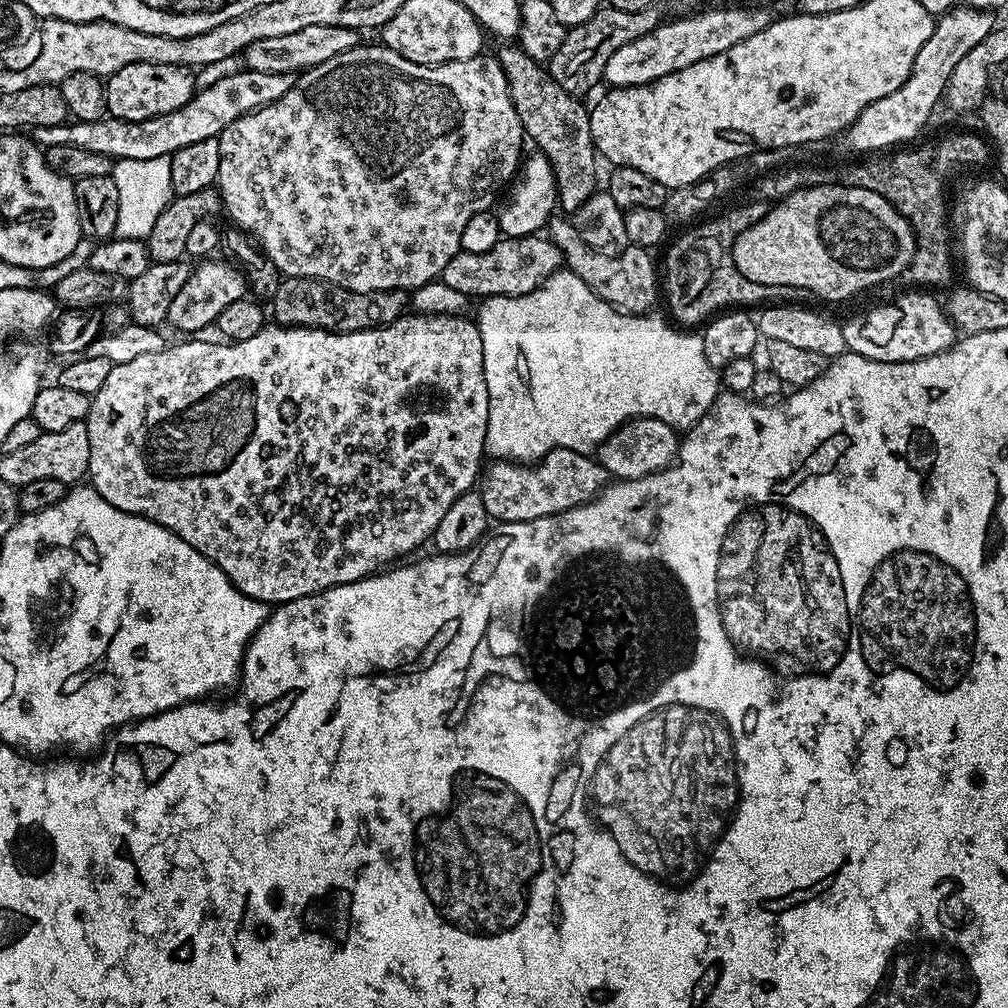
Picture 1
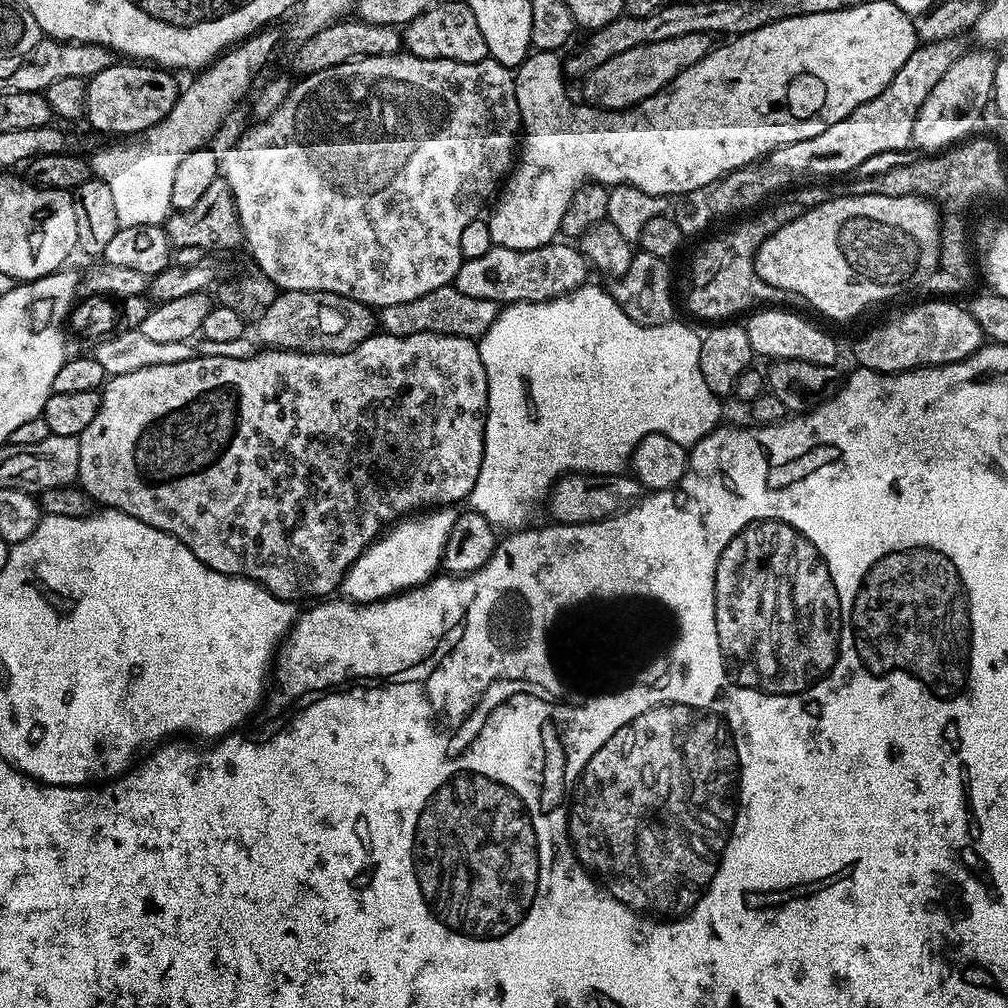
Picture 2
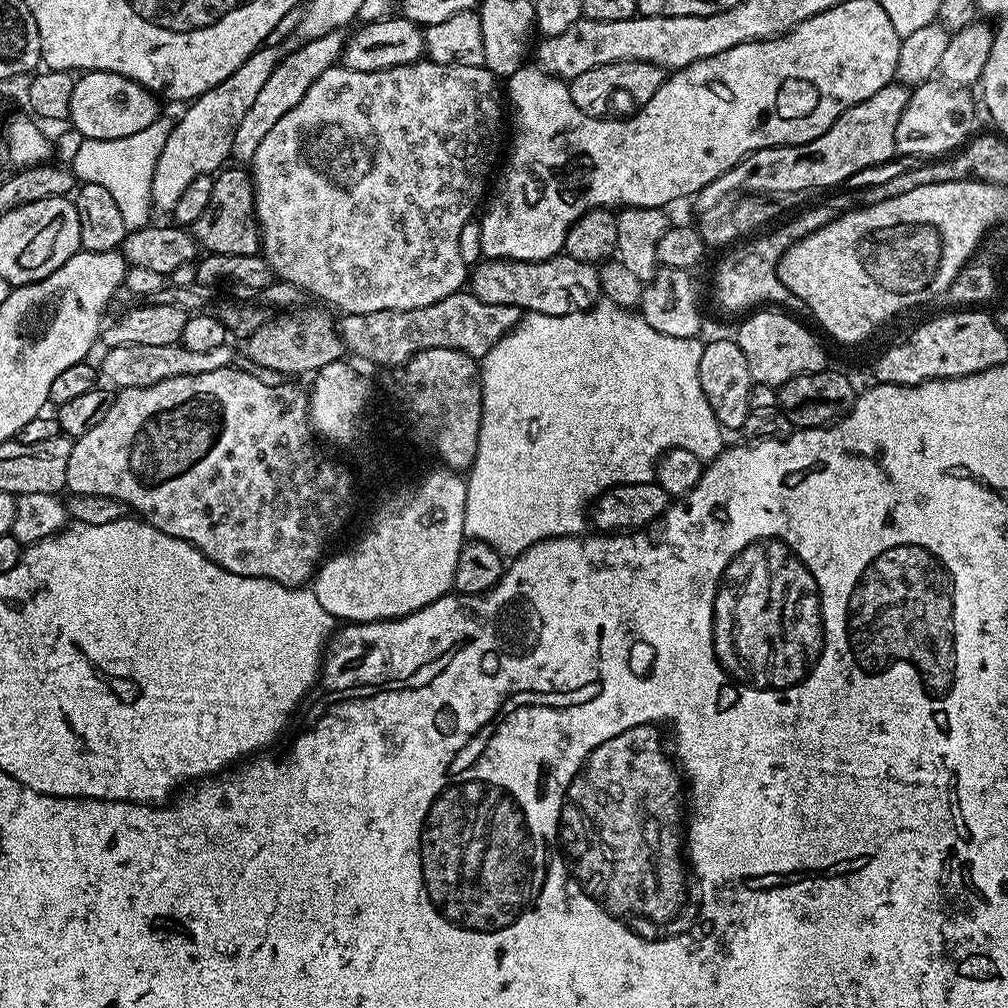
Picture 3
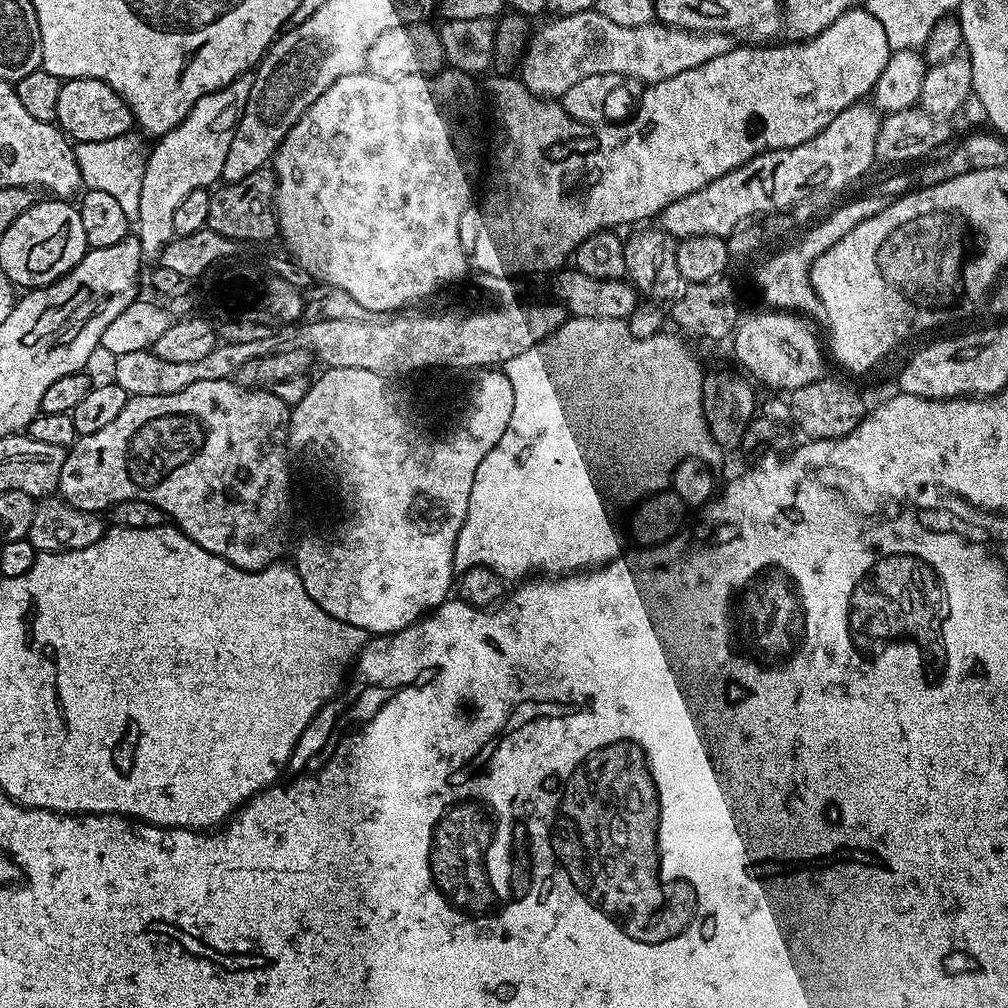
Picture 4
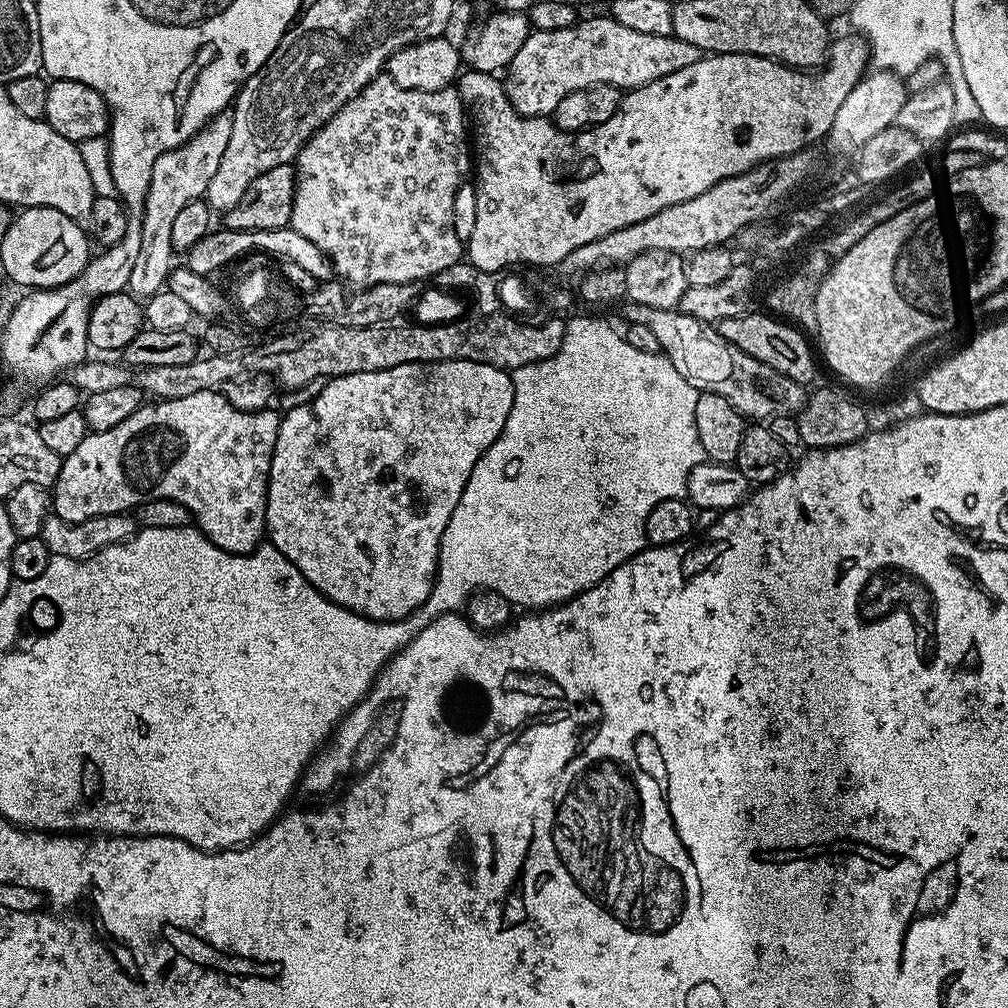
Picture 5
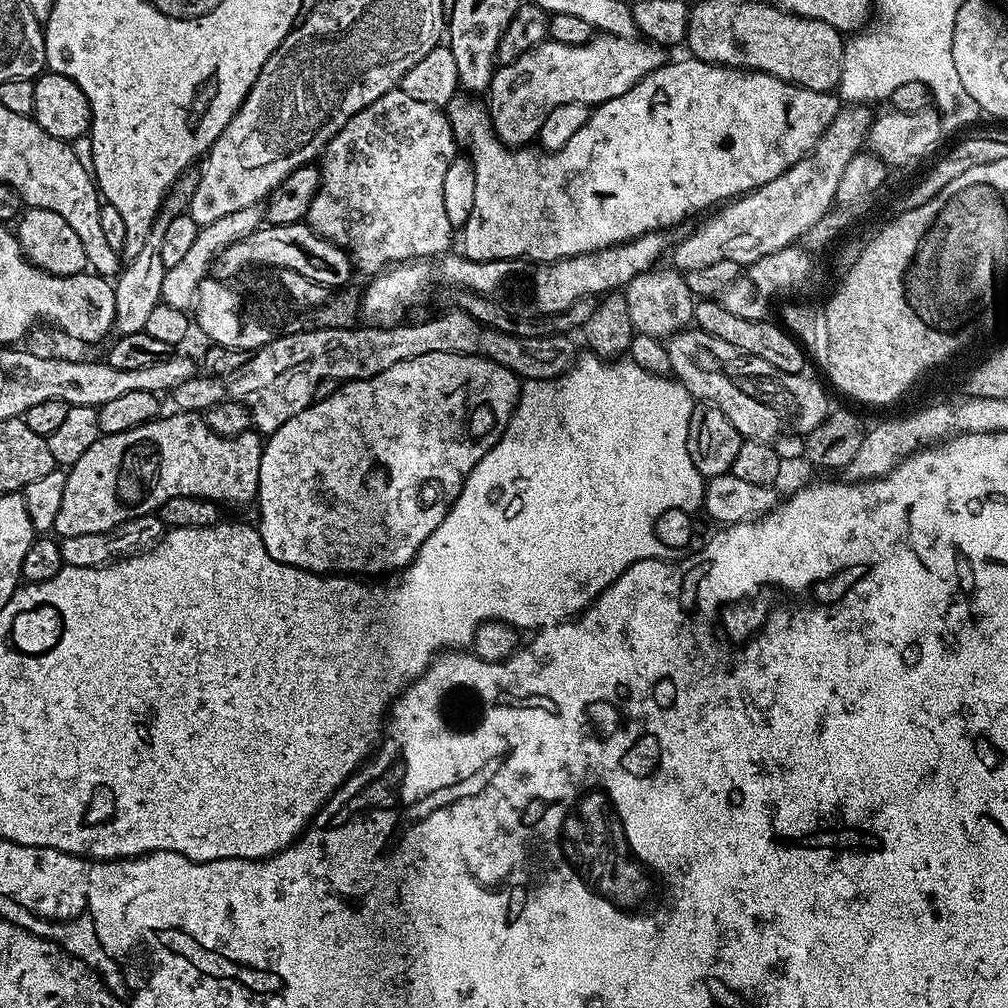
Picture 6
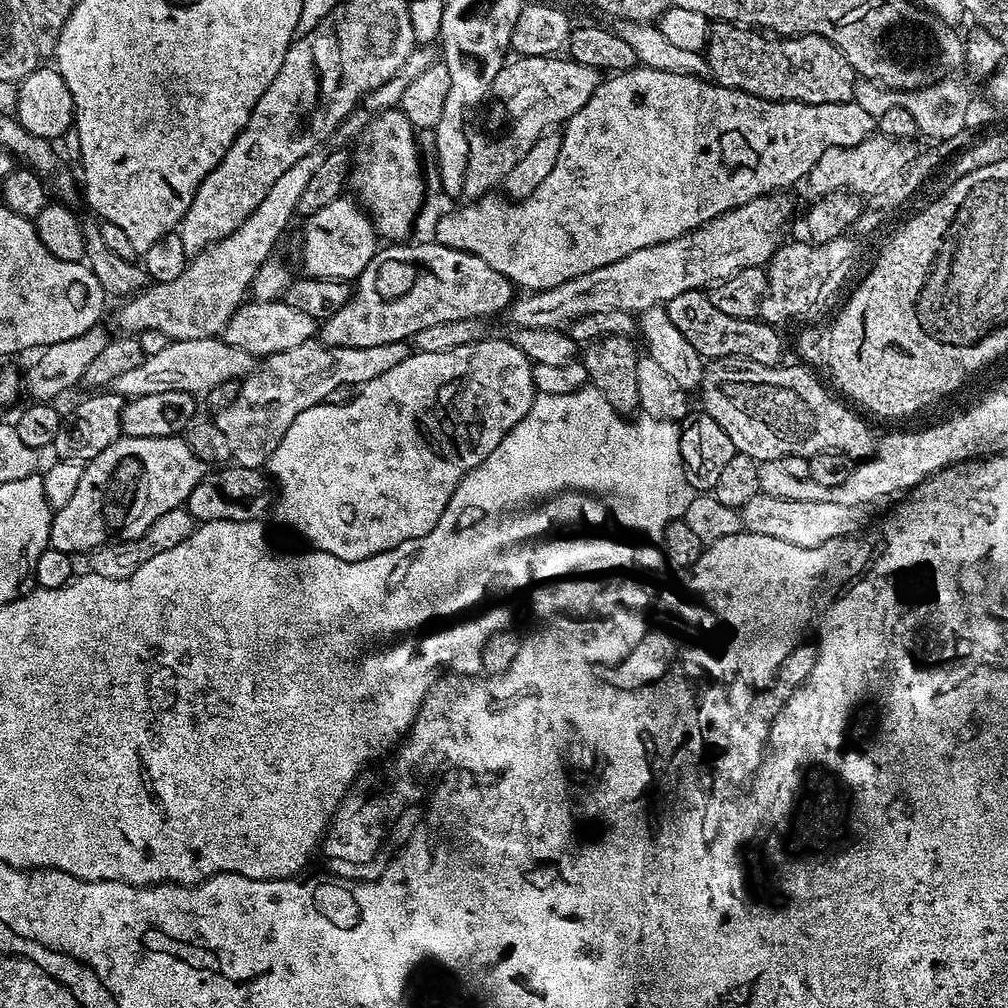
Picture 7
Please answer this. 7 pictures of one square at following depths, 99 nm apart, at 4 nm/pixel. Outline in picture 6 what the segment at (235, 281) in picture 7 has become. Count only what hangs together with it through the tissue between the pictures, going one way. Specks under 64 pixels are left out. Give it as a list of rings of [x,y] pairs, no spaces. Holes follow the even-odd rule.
[[[260,204],[242,206],[242,210],[234,210],[230,214],[218,218],[218,222],[210,222],[201,227],[200,233],[194,238],[190,250],[182,259],[178,266],[167,269],[162,278],[162,290],[160,291],[161,301],[172,310],[188,310],[196,304],[196,292],[199,284],[211,273],[212,264],[216,261],[222,250],[242,238],[246,238],[251,232],[256,231],[262,224],[262,208]]]

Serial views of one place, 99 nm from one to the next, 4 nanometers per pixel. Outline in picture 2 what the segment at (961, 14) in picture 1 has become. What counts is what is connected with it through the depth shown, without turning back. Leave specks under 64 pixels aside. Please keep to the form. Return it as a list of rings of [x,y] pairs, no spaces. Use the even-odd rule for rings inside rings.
[[[960,38],[935,40],[929,44],[921,43],[919,46],[913,47],[910,58],[906,58],[906,62],[902,62],[902,70],[898,70],[894,74],[894,78],[888,83],[886,90],[882,90],[882,94],[878,94],[870,102],[858,106],[858,110],[854,110],[849,116],[842,118],[842,122],[834,122],[834,126],[822,130],[822,134],[809,140],[790,142],[786,146],[775,148],[774,151],[768,153],[767,163],[777,172],[793,174],[809,172],[812,176],[840,176],[843,172],[852,172],[855,168],[862,167],[867,160],[872,160],[875,156],[884,156],[887,152],[900,152],[904,147],[909,147],[914,134],[914,118],[918,118],[918,110],[922,110],[922,102],[926,102],[930,90],[934,90],[934,86],[938,86],[942,74],[946,74],[946,70],[950,70],[950,66],[954,66],[954,62],[958,62],[958,58],[964,55],[966,51],[964,42]]]

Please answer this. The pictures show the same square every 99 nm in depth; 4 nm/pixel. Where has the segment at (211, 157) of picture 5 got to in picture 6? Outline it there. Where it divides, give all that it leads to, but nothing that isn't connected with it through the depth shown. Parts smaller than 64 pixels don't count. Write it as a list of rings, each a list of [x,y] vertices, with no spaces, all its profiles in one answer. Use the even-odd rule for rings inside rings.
[[[189,170],[176,181],[175,188],[168,194],[160,215],[156,218],[156,224],[152,227],[152,233],[148,235],[144,245],[135,249],[132,261],[127,261],[126,267],[120,275],[115,277],[114,287],[114,322],[112,327],[116,336],[125,336],[135,332],[144,331],[146,318],[150,313],[157,311],[161,303],[160,291],[162,290],[162,278],[166,271],[162,262],[162,234],[166,234],[166,226],[172,221],[173,216],[181,215],[188,207],[188,200],[196,189],[197,173]]]

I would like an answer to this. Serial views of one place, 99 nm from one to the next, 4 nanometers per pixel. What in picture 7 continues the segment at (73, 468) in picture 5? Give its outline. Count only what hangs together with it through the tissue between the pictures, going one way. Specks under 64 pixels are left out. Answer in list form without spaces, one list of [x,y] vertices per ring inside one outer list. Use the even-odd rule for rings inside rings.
[[[183,435],[166,436],[164,438],[130,438],[121,436],[102,454],[83,465],[78,486],[74,486],[74,494],[66,502],[66,506],[55,509],[52,518],[52,529],[48,535],[48,543],[53,548],[69,554],[87,554],[91,548],[110,544],[118,540],[133,540],[143,534],[162,514],[181,507],[187,501],[190,490],[198,486],[198,482],[206,475],[206,465],[190,450]]]

